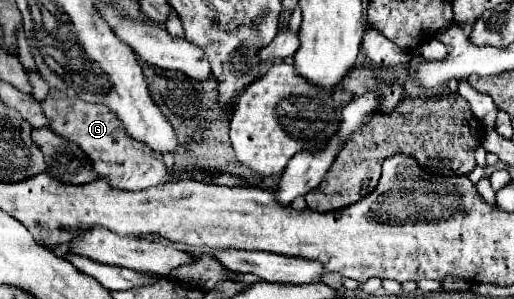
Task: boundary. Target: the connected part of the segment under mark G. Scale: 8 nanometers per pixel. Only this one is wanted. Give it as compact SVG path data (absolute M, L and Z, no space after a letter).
M50 90L50 96L42 102L42 110L50 120L50 128L56 134L76 142L92 160L92 168L98 176L106 178L110 184L122 190L144 190L154 184L170 182L174 176L168 174L162 154L154 154L142 142L130 138L118 116L106 104L90 104L82 102L80 98L70 98L60 90Z

